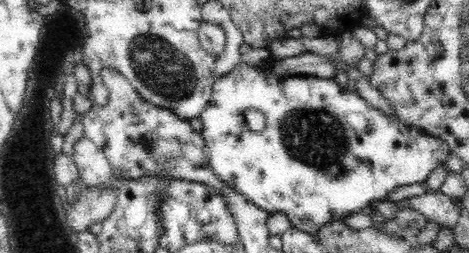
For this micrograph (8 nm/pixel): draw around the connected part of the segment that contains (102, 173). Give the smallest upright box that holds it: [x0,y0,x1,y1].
[73,135,123,188]

